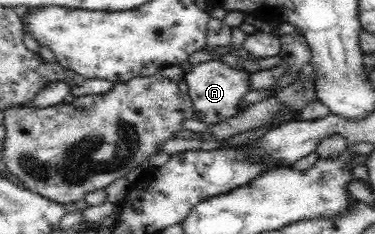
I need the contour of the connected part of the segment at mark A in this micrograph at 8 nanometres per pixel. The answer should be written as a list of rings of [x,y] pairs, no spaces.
[[[228,59],[210,60],[192,66],[192,69],[185,73],[184,81],[188,84],[188,95],[193,101],[195,112],[201,116],[199,120],[205,122],[205,126],[213,122],[221,122],[241,113],[239,102],[243,94],[249,91],[249,72],[246,70],[233,70]]]

